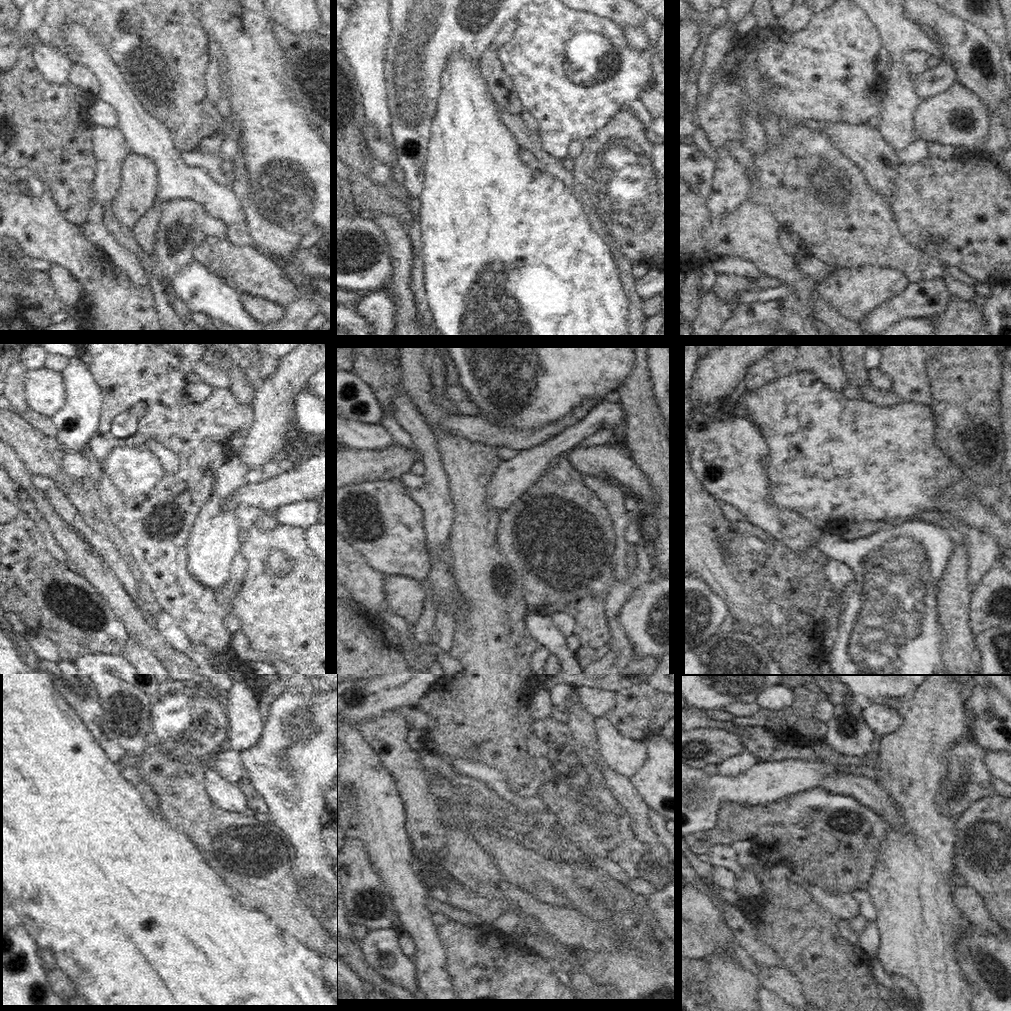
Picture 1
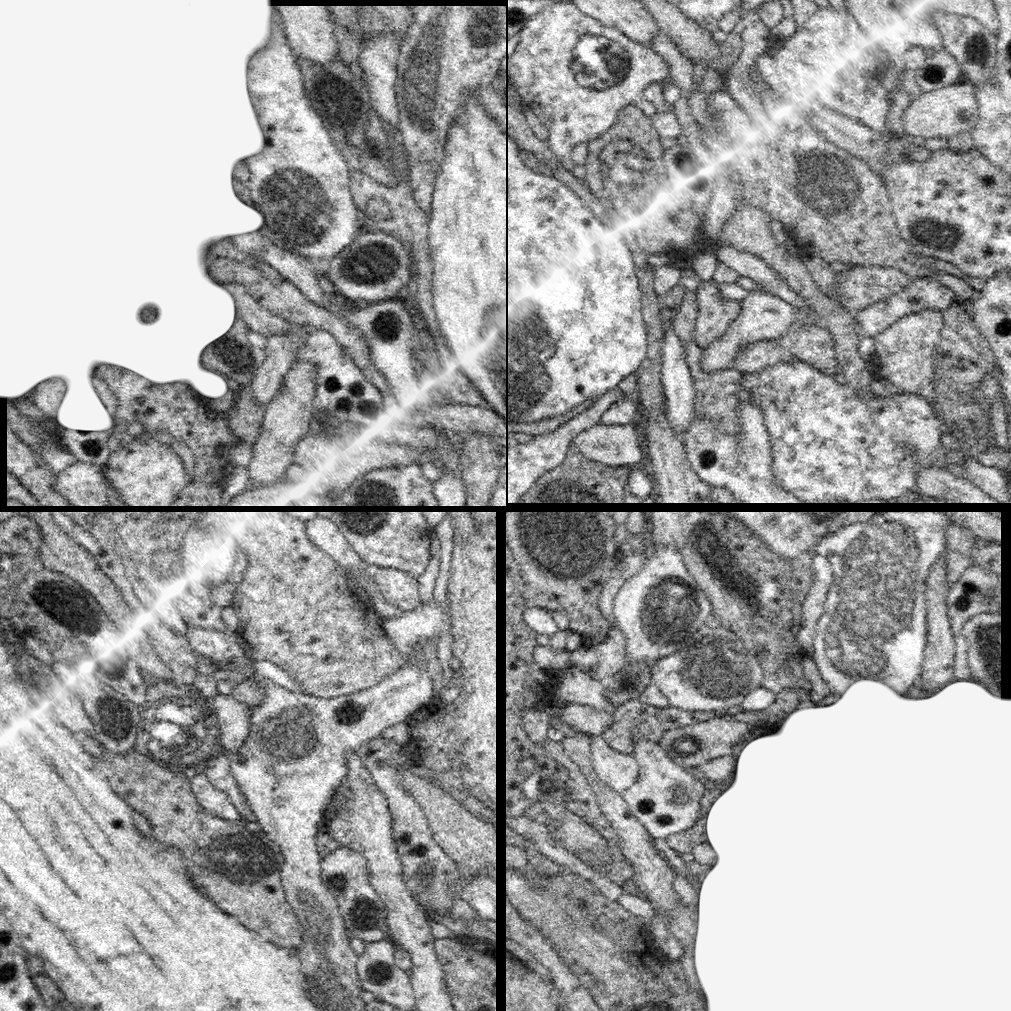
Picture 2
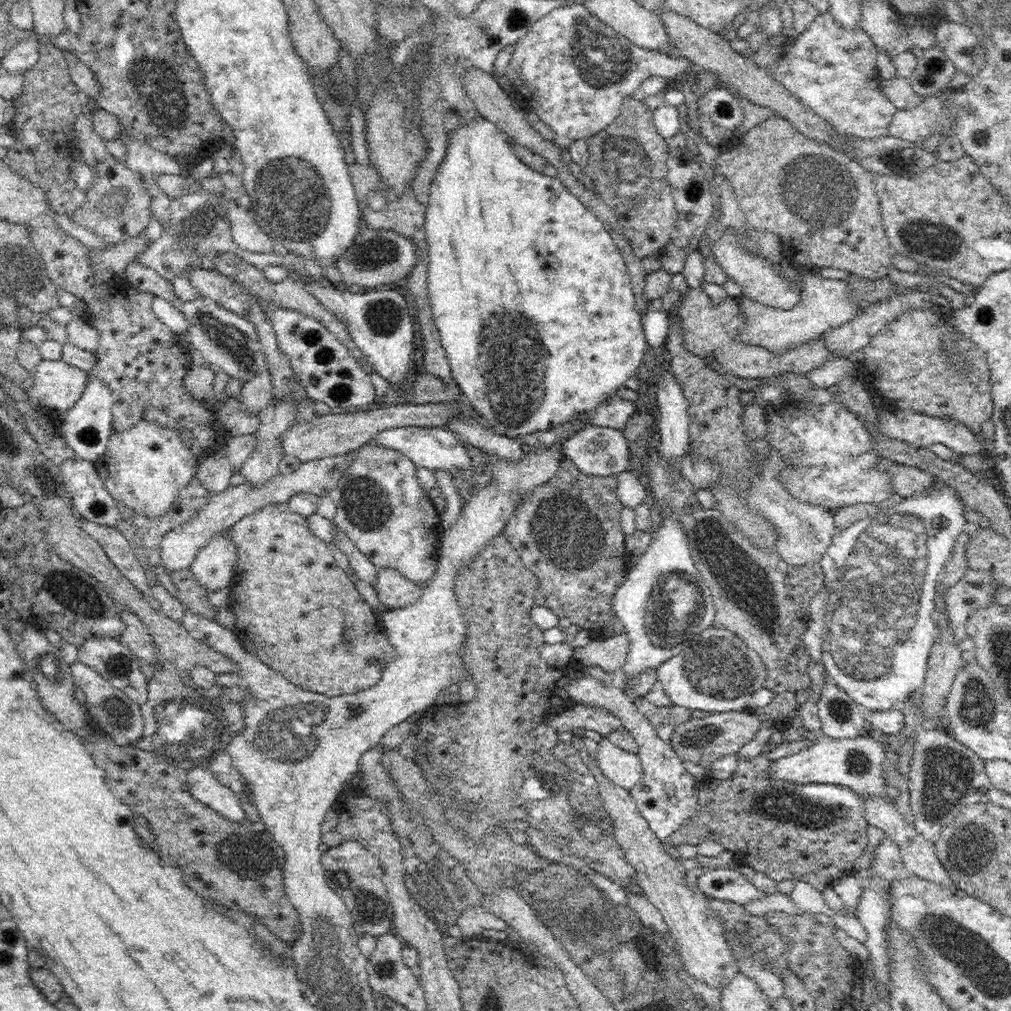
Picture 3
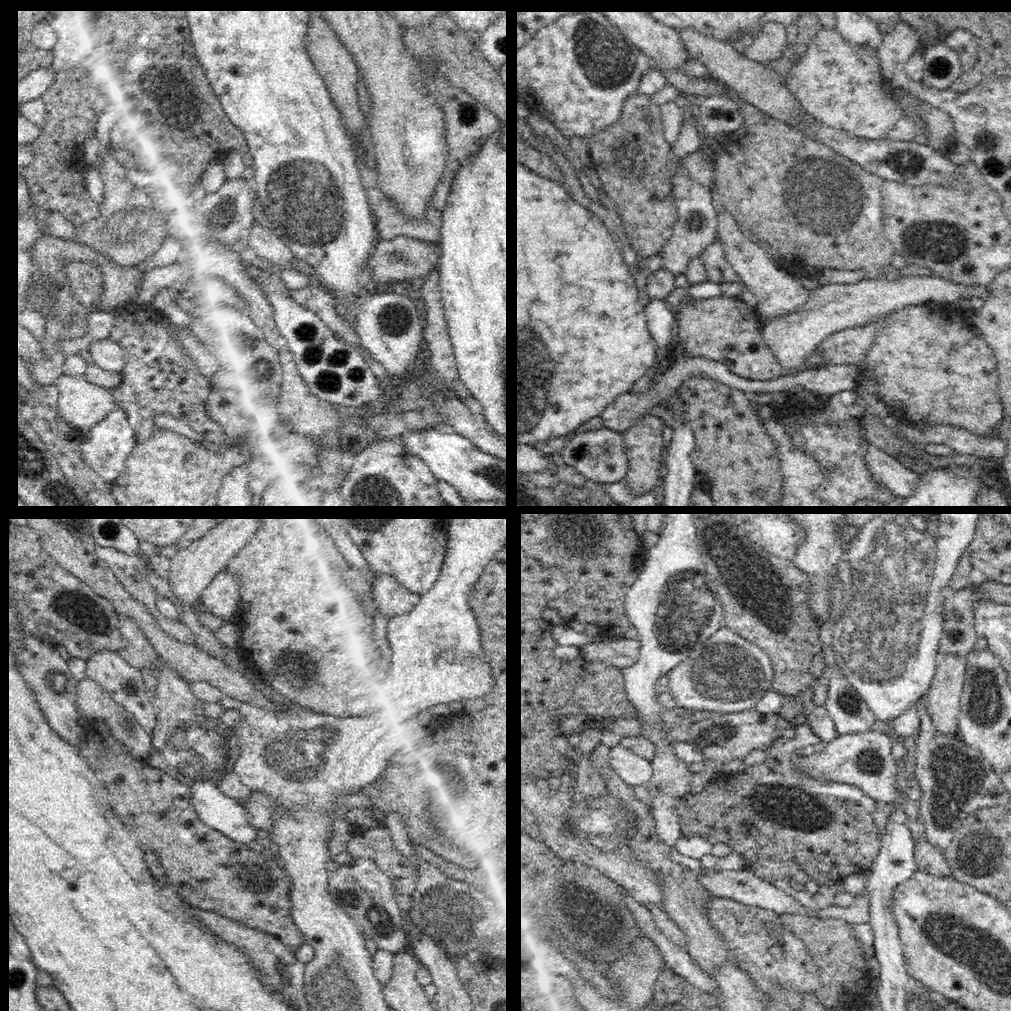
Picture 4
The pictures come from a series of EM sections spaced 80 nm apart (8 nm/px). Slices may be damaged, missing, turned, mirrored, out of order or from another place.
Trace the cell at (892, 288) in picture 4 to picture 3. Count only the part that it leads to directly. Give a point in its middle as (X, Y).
(825, 304)

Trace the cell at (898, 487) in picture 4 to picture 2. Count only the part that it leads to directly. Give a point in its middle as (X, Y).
(940, 483)

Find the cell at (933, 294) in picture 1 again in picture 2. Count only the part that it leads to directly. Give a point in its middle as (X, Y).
(923, 293)

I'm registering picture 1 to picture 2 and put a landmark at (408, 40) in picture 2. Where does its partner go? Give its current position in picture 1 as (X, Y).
(396, 28)

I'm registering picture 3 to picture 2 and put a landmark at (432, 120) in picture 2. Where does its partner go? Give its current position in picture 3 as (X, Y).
(430, 111)

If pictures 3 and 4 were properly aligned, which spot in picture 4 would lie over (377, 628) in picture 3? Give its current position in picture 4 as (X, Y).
(381, 634)

